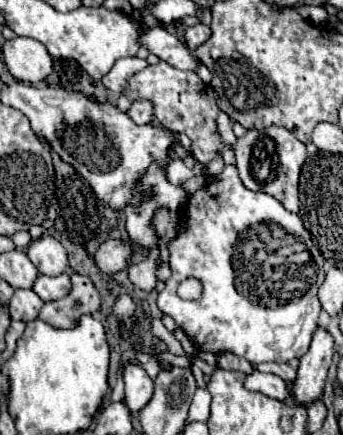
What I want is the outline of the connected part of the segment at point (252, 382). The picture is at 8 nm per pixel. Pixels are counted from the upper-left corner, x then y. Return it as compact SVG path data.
M255 370L253 374L247 376L245 380L245 386L249 390L255 390L255 392L263 392L265 396L269 398L275 398L275 400L289 400L291 398L291 388L285 380L281 380L279 376L275 374L263 374L259 370Z

